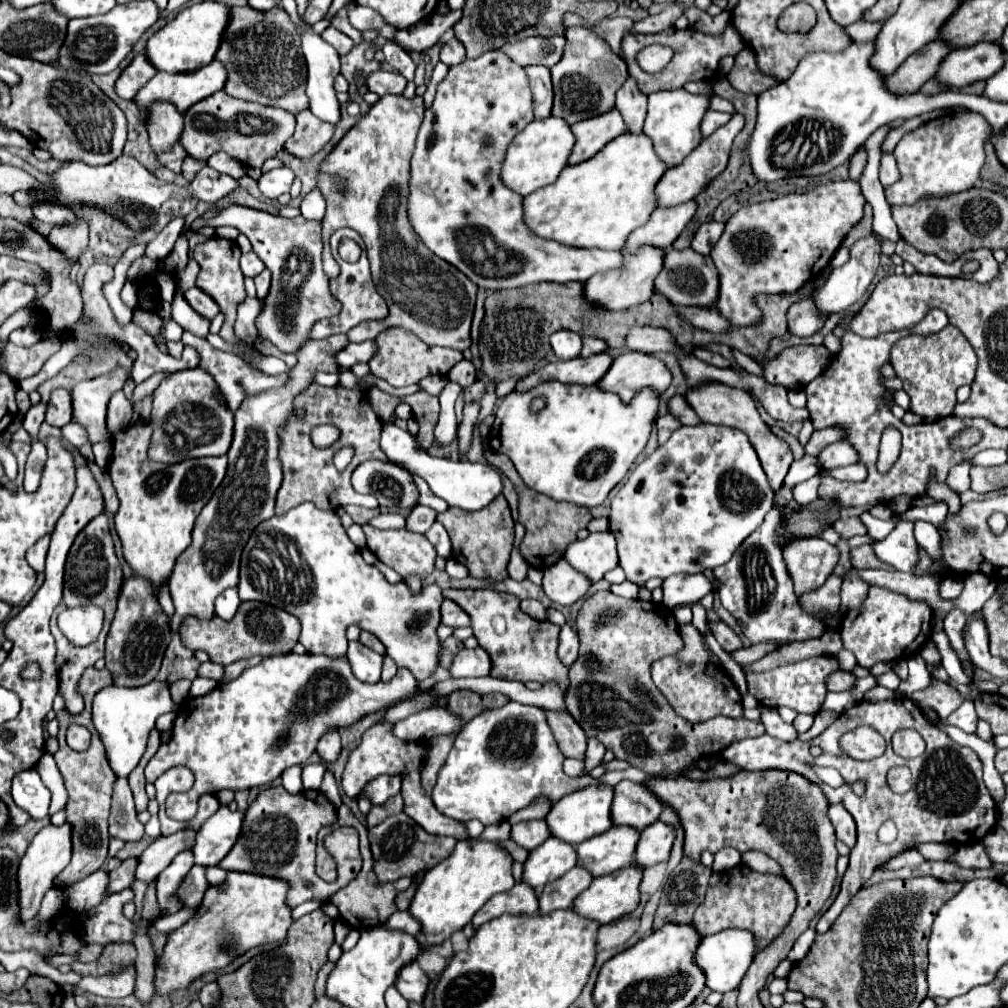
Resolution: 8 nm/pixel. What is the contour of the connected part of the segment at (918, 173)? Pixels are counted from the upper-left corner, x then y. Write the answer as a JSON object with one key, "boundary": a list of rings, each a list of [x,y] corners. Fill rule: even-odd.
{"boundary":[[[946,113],[906,133],[894,149],[900,181],[884,189],[888,205],[916,205],[920,199],[942,199],[972,189],[984,165],[982,147],[988,137],[990,125],[980,113]]]}

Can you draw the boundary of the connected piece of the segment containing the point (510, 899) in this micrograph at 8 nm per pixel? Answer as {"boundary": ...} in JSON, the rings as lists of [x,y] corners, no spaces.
{"boundary":[[[516,883],[510,891],[492,897],[492,901],[488,901],[482,909],[478,909],[476,915],[472,917],[472,927],[480,927],[482,923],[496,919],[504,913],[534,915],[536,911],[538,911],[536,891],[528,889],[528,885],[524,885],[524,883]]]}

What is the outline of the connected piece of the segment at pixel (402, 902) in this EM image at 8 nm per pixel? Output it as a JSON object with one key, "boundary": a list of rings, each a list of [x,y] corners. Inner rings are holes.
{"boundary":[[[414,877],[411,886],[406,891],[397,894],[395,903],[399,910],[404,911],[408,909],[410,901],[416,891],[416,887],[416,878]]]}

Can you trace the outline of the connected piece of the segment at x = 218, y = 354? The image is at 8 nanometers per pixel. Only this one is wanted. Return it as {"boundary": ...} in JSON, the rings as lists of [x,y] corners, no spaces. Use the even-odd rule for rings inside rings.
{"boundary":[[[184,331],[184,335],[182,335],[182,343],[190,345],[190,347],[194,347],[198,351],[198,355],[200,355],[200,365],[198,367],[208,371],[214,377],[214,381],[218,383],[218,387],[224,389],[224,393],[228,393],[228,407],[232,411],[236,411],[240,407],[244,397],[262,393],[262,391],[272,389],[272,387],[282,387],[282,385],[288,383],[288,375],[266,375],[266,373],[260,373],[254,367],[250,367],[246,361],[242,361],[240,357],[236,357],[232,353],[218,351],[206,339],[200,339],[200,337],[196,337],[196,335],[188,333],[188,331]]]}

